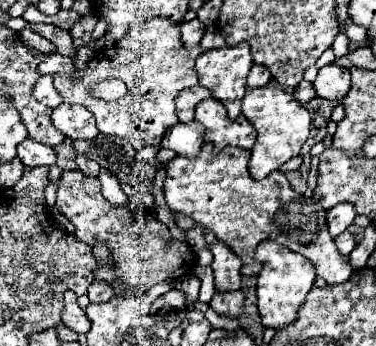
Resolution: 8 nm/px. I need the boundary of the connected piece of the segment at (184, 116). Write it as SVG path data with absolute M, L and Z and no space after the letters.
M200 85L180 91L176 97L176 113L178 113L180 123L190 123L194 119L194 107L206 97L210 97L210 91L206 91Z

